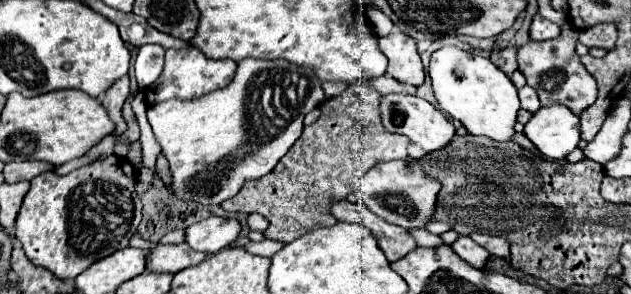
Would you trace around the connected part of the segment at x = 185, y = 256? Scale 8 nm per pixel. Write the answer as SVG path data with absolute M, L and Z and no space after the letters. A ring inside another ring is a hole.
M157 244L151 254L147 254L149 260L149 272L169 272L177 274L189 266L195 266L209 258L211 254L207 252L193 252L187 244L177 244L177 246L163 246Z

